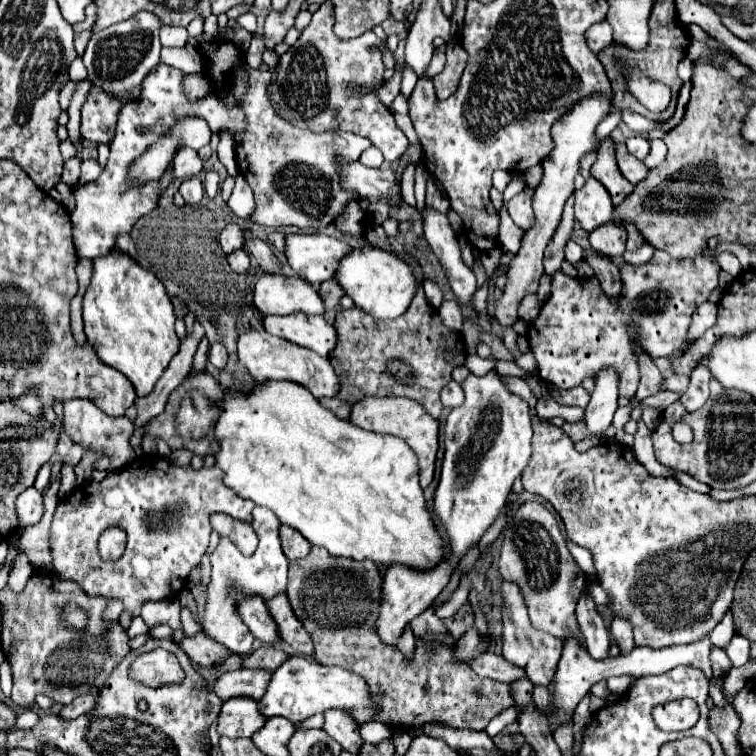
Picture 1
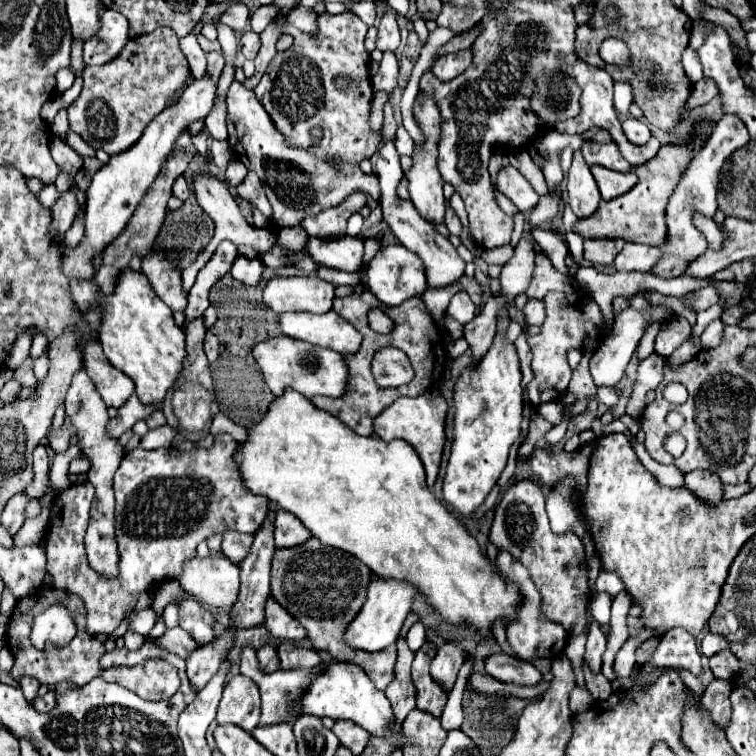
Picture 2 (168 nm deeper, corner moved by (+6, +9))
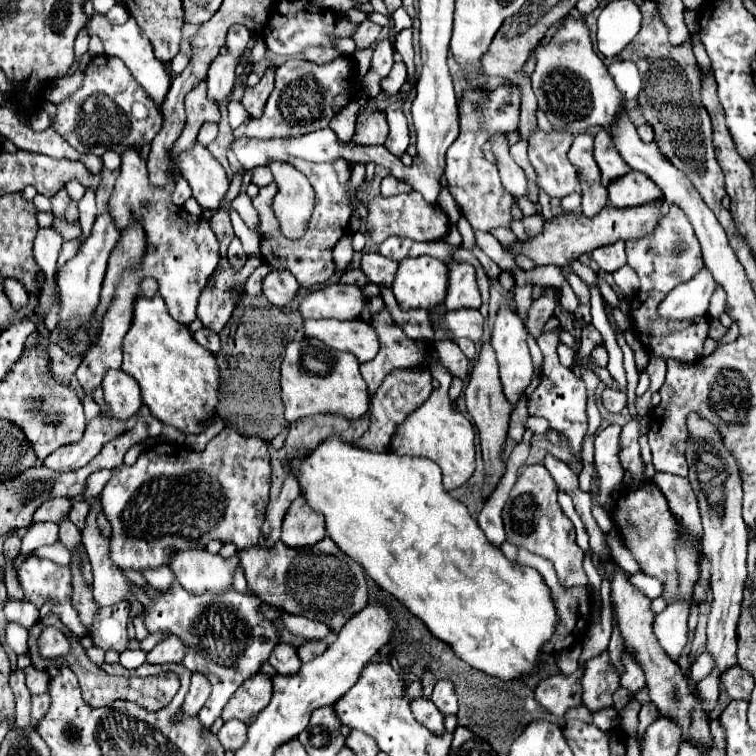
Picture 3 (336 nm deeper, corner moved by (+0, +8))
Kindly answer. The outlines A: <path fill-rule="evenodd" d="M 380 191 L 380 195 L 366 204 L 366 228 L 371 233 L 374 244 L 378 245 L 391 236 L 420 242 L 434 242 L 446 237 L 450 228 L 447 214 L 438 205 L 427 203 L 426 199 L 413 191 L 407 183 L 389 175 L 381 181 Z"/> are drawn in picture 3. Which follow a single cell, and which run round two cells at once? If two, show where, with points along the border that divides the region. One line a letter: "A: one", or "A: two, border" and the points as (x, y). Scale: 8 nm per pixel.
A: two, border (411, 191), (400, 192), (391, 196), (380, 195)

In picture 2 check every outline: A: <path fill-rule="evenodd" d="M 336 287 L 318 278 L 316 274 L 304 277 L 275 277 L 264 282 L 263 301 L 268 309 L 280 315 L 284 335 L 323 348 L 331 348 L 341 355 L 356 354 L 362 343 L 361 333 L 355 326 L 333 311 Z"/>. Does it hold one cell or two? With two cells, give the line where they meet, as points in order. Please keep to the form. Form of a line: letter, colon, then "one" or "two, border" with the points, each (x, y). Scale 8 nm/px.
A: two, border (331, 308), (325, 313), (289, 311), (280, 315)

